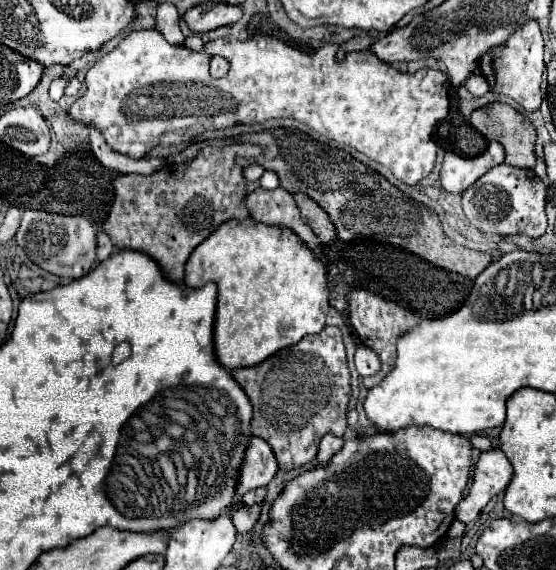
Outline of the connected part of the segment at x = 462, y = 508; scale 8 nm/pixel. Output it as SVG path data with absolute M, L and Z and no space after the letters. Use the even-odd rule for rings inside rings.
M500 449L480 453L474 463L474 481L468 495L458 503L454 515L462 523L470 523L488 505L492 497L502 493L512 479L512 465Z

